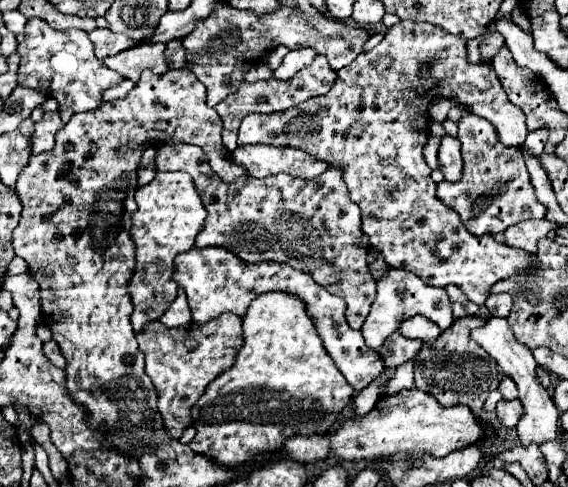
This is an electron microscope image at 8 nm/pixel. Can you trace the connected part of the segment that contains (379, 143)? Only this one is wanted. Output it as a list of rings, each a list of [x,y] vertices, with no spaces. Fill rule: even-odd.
[[[401,21],[385,33],[385,39],[371,51],[359,53],[357,59],[343,69],[337,71],[337,81],[329,93],[309,99],[301,105],[295,105],[289,111],[279,111],[271,115],[247,115],[239,127],[237,145],[283,145],[301,149],[319,161],[325,161],[331,169],[341,169],[343,181],[349,189],[349,199],[359,205],[363,233],[369,237],[373,249],[381,251],[385,261],[397,269],[405,269],[415,273],[423,279],[423,283],[433,287],[457,285],[473,303],[483,305],[489,297],[489,289],[493,283],[511,277],[513,273],[527,271],[535,265],[535,259],[515,247],[505,243],[497,243],[491,235],[475,237],[463,225],[457,213],[449,209],[445,203],[439,201],[435,195],[437,183],[431,179],[431,169],[423,159],[423,145],[427,143],[427,131],[419,129],[413,121],[427,113],[429,103],[435,95],[455,95],[459,105],[465,105],[471,113],[485,117],[491,121],[501,137],[501,143],[521,147],[527,137],[525,115],[521,109],[505,97],[497,75],[493,73],[491,65],[485,63],[467,63],[465,39],[453,37],[441,27],[431,23],[417,23],[417,21]],[[421,63],[431,63],[431,77],[419,79],[417,69]]]

